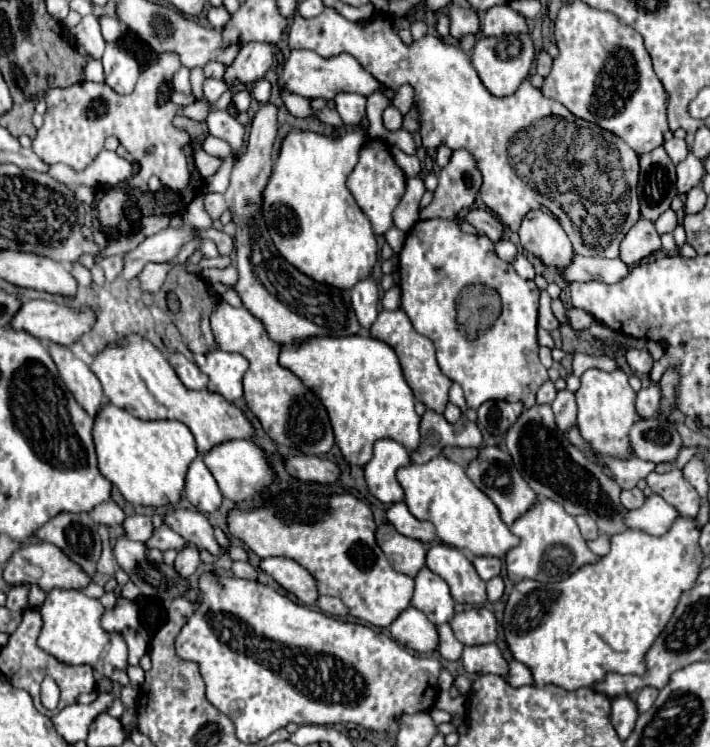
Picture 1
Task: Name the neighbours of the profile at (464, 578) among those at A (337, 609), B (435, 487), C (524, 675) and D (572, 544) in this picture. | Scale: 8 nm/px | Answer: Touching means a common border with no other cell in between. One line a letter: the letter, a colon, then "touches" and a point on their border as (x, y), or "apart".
A: apart
B: touches (454, 546)
C: apart
D: apart

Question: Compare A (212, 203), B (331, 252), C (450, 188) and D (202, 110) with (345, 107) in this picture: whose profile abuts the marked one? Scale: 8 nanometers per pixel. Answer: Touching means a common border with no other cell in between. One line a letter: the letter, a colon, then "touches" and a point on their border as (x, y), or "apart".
A: apart
B: touches (356, 128)
C: apart
D: apart

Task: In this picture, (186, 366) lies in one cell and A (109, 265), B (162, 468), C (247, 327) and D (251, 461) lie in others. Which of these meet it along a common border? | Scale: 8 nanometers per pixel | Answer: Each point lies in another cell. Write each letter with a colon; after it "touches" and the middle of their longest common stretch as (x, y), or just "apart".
A: apart
B: apart
C: apart
D: apart

